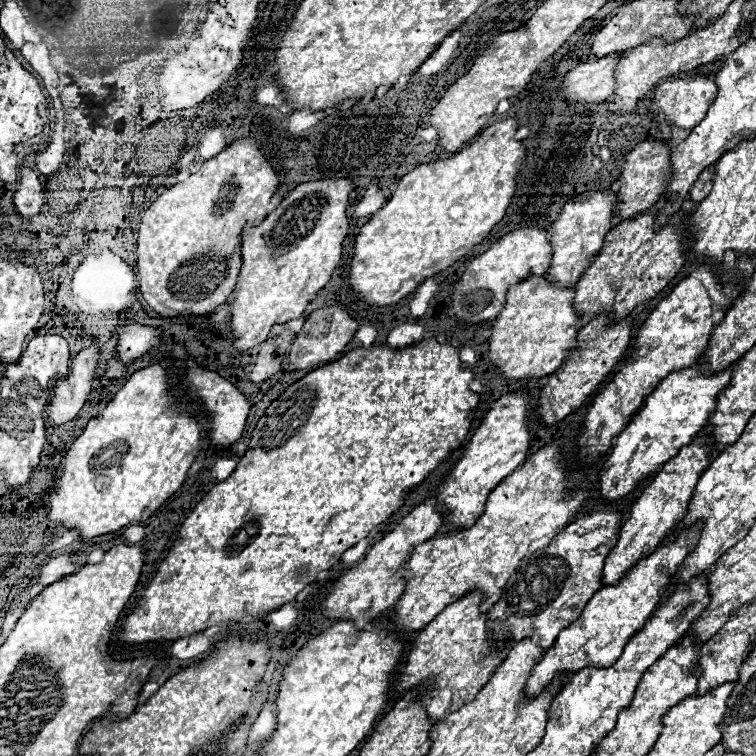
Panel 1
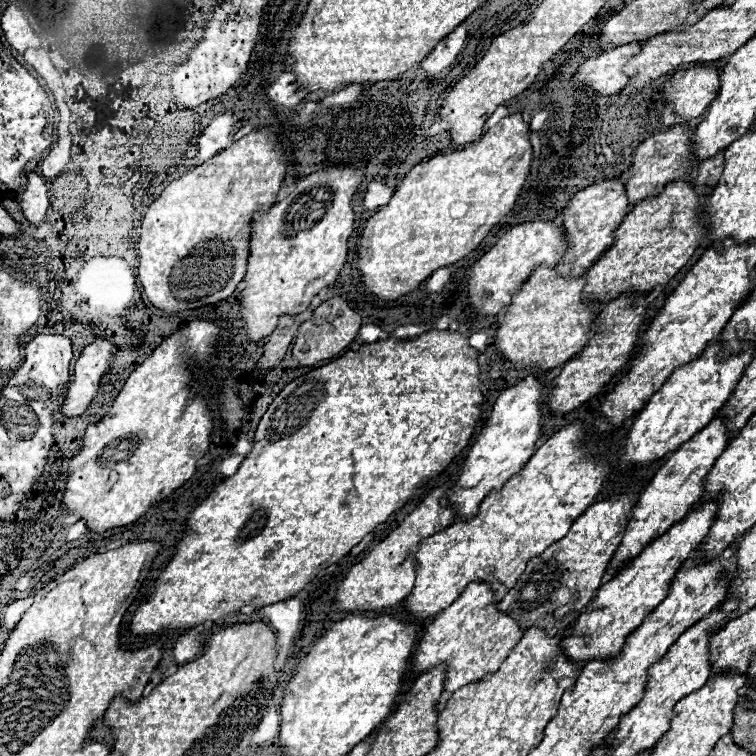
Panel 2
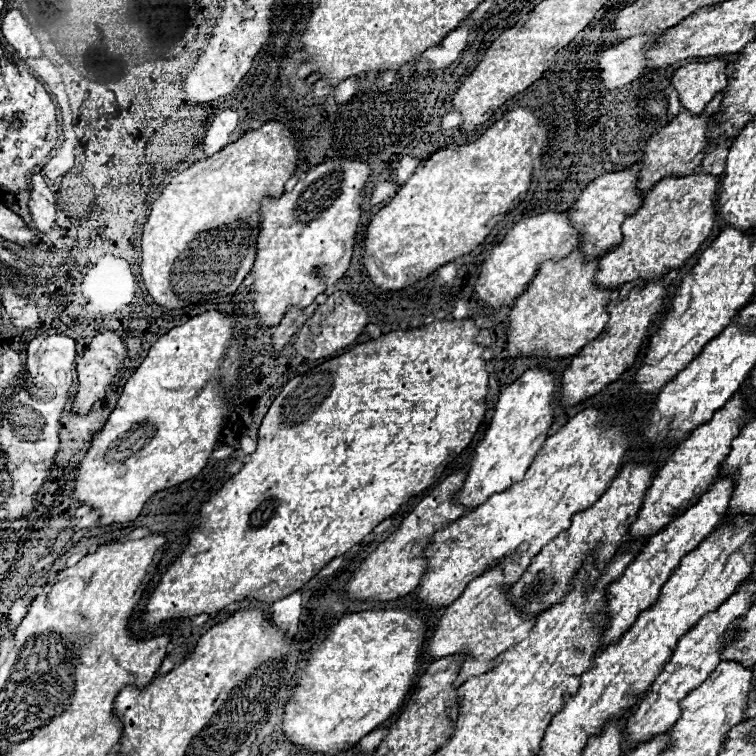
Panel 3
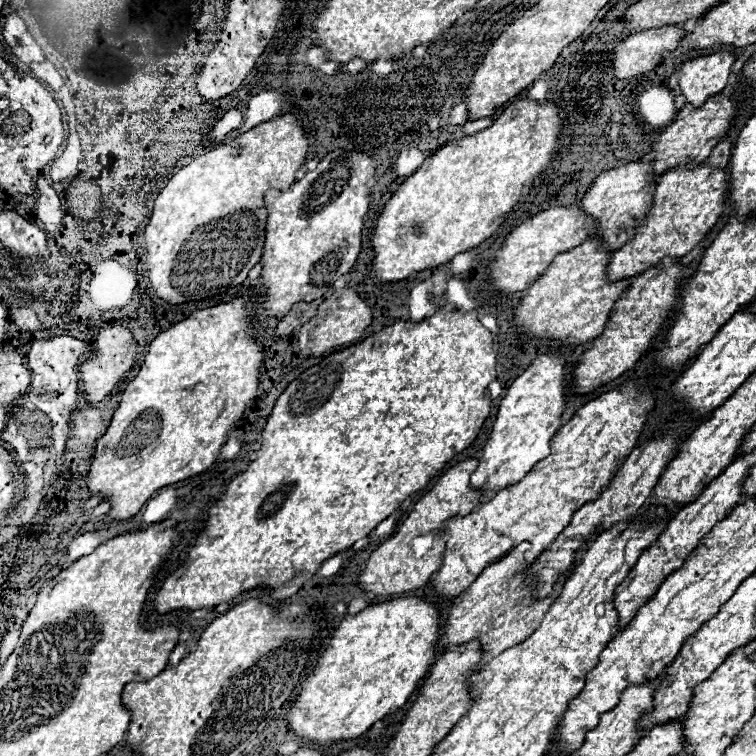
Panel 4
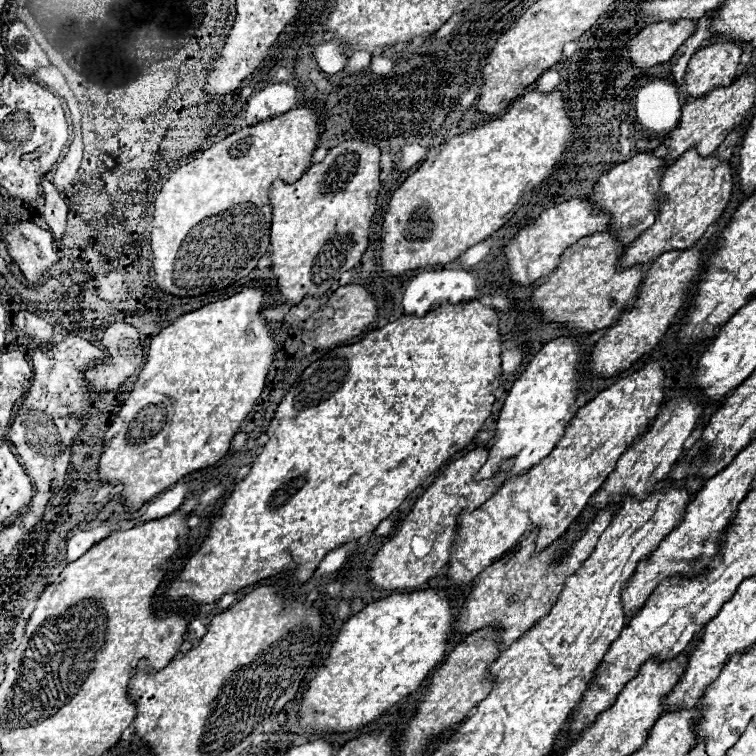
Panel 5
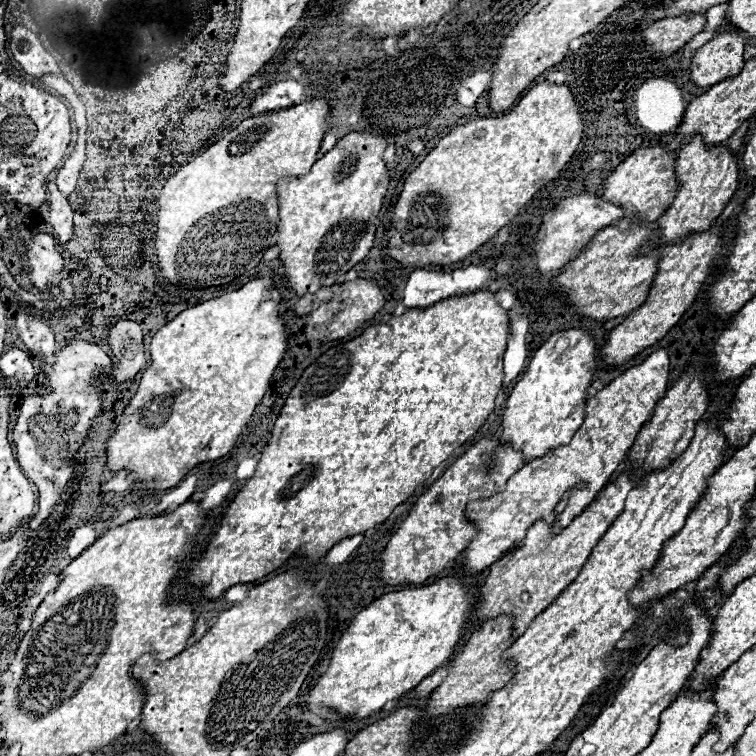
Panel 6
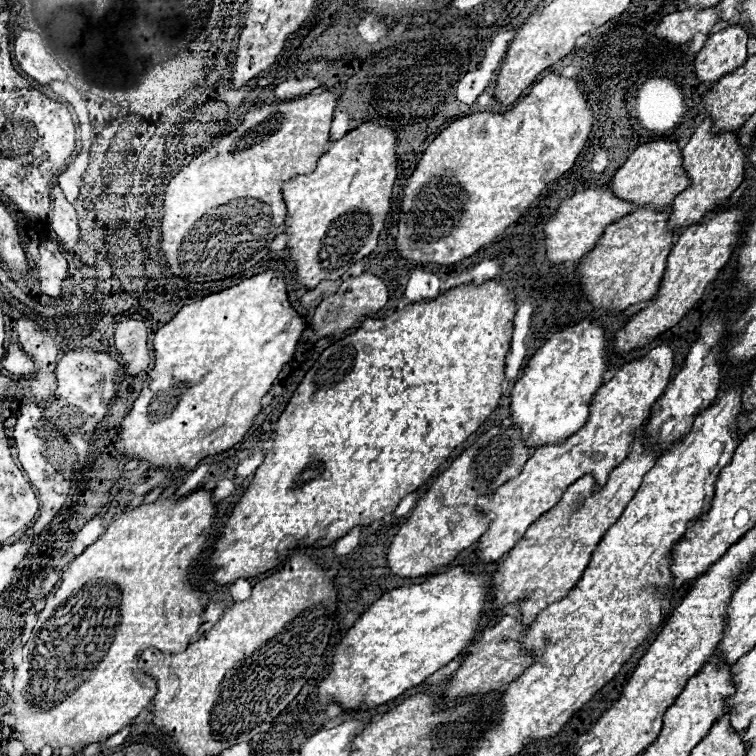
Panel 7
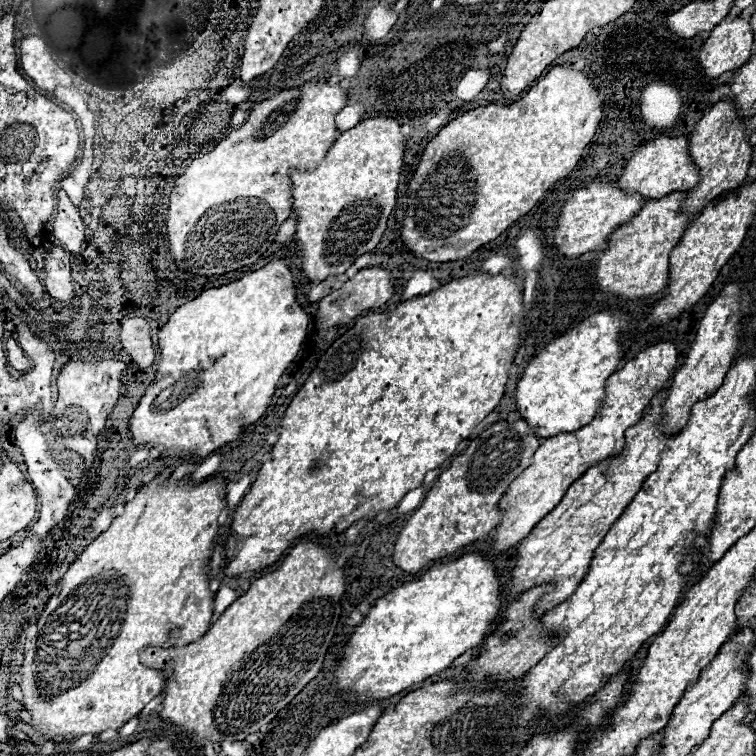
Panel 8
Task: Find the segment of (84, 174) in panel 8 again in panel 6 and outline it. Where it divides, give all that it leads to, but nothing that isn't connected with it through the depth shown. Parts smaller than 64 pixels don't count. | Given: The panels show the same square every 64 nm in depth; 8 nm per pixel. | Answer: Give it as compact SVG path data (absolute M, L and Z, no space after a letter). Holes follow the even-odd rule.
M80 126L74 150L70 152L70 156L66 158L64 166L58 170L58 176L56 176L56 186L64 196L72 194L72 190L76 188L76 180L82 164L84 164L84 128Z

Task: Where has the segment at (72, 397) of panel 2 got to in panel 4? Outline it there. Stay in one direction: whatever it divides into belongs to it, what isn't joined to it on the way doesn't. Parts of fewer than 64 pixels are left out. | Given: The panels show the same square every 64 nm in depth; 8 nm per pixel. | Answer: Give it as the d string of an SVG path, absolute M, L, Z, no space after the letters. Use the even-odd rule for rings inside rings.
M116 324L110 328L104 328L96 336L94 348L96 350L80 364L80 374L82 374L82 382L84 382L82 398L88 404L102 402L112 392L112 388L118 386L122 376L132 370L132 366L136 364L136 354L138 354L138 346L132 342L130 330L124 326L116 326Z

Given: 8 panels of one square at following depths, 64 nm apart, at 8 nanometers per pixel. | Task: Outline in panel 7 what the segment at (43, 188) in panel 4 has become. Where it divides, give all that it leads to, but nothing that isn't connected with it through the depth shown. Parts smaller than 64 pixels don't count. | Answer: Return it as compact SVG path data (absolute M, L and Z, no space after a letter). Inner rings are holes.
M52 186L52 228L58 234L62 246L66 250L74 248L76 240L78 240L78 218L76 218L76 210L72 208L72 204L64 198L62 190L58 186Z

